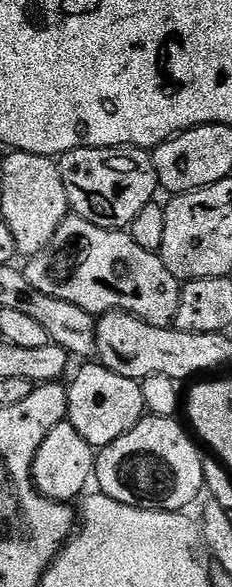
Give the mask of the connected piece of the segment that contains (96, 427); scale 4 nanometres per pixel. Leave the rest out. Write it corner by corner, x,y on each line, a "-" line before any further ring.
89,361
77,371
73,380
67,383
69,393
69,413
67,422
94,449
111,445
111,441
119,441
123,433
135,429
140,419
146,418
143,389
138,380
123,377
111,369
101,366
100,362

